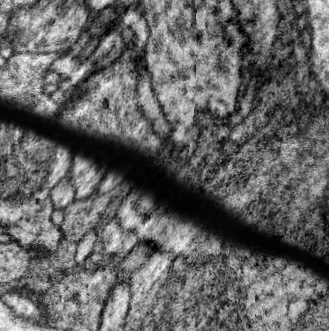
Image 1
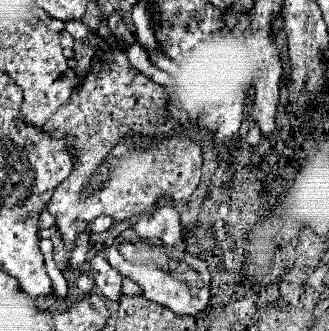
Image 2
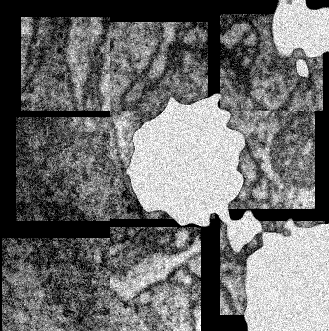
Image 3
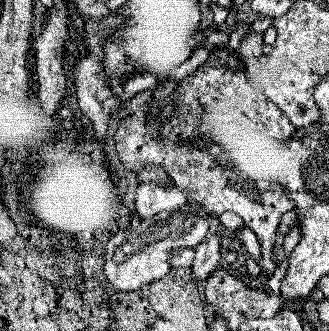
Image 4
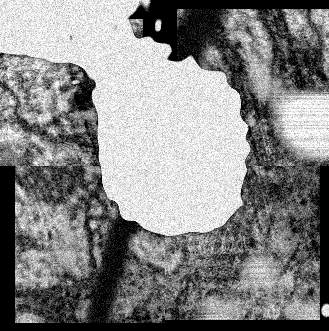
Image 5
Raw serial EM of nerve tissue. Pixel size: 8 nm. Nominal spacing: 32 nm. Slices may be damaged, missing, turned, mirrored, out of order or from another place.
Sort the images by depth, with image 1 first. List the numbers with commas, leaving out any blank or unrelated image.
1, 3, 5, 2, 4

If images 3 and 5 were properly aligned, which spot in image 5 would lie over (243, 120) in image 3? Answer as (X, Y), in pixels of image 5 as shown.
(74, 162)

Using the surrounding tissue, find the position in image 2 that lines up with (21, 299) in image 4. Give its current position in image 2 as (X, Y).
(301, 297)

